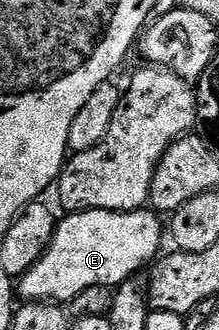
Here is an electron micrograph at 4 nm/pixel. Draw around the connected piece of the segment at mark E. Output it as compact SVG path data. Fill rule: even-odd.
M152 210L75 211L64 217L66 219L58 222L43 257L21 276L19 295L22 300L68 305L83 289L91 289L91 285L120 287L162 254L162 216Z

